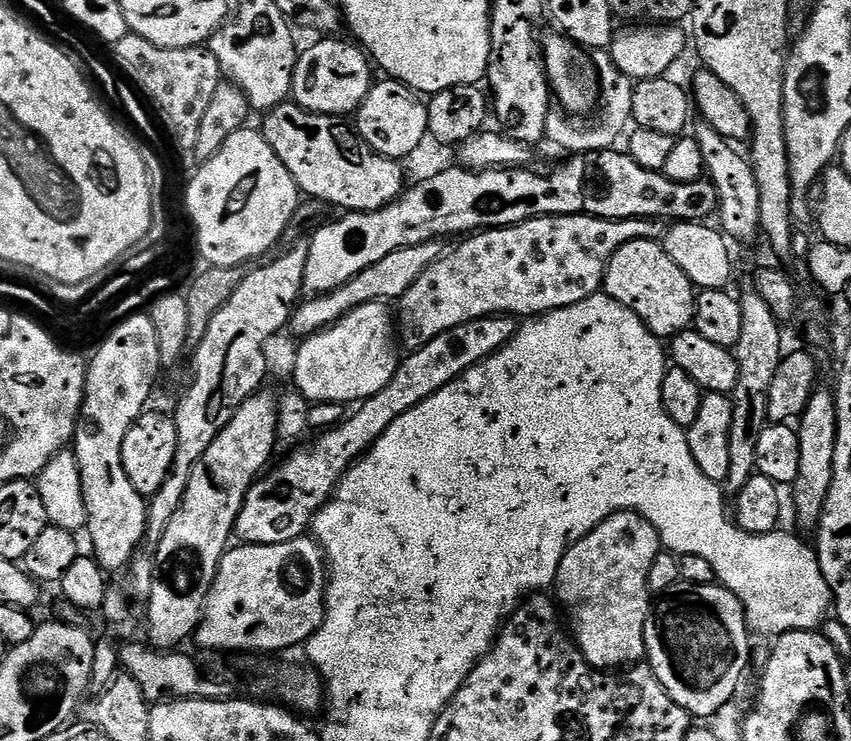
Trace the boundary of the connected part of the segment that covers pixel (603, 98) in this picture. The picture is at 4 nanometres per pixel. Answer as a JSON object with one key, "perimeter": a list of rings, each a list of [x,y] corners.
{"perimeter":[[[596,50],[591,53],[592,60],[596,63],[596,73],[600,76],[600,104],[602,111],[599,113],[600,125],[597,128],[587,128],[585,121],[580,118],[566,118],[560,110],[552,110],[548,113],[546,130],[544,131],[547,143],[557,144],[565,148],[568,154],[583,154],[586,152],[602,152],[613,147],[612,144],[620,136],[620,131],[630,124],[632,115],[632,89],[634,82],[622,72],[612,61],[611,55],[604,50]]]}

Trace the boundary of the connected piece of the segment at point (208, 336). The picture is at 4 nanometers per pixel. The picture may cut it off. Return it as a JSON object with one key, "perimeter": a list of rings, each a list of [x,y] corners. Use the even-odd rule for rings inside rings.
{"perimeter":[[[301,242],[301,244],[294,245],[289,252],[282,253],[277,260],[269,259],[264,262],[269,262],[269,264],[261,263],[256,266],[261,266],[261,268],[256,268],[253,272],[249,271],[245,275],[244,281],[238,286],[238,290],[234,290],[230,302],[226,302],[226,306],[222,306],[222,310],[218,310],[218,314],[214,314],[214,322],[210,322],[206,334],[195,345],[196,357],[192,360],[192,385],[185,390],[180,405],[177,406],[176,412],[174,411],[178,446],[174,454],[172,469],[166,482],[162,482],[162,490],[158,490],[148,500],[148,529],[144,535],[144,543],[140,545],[140,551],[132,557],[132,563],[126,572],[128,592],[140,602],[147,601],[149,594],[152,593],[152,581],[156,579],[158,542],[162,542],[162,534],[166,534],[166,526],[170,526],[170,518],[174,518],[178,506],[182,506],[182,496],[186,494],[190,474],[194,470],[198,458],[202,458],[202,454],[206,454],[206,450],[210,450],[210,442],[214,442],[214,438],[218,438],[218,434],[222,434],[226,422],[230,422],[230,418],[234,418],[238,406],[242,406],[242,402],[246,402],[246,398],[250,398],[255,392],[261,391],[263,384],[260,383],[263,382],[264,375],[268,372],[268,360],[264,357],[264,347],[267,346],[268,339],[275,332],[280,332],[283,328],[285,331],[289,327],[292,313],[301,303],[304,279],[306,278],[307,257],[307,243]]]}

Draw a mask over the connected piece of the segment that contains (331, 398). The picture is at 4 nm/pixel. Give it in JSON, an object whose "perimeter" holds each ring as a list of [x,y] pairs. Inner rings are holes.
{"perimeter":[[[380,301],[378,303],[364,303],[353,308],[342,319],[337,320],[331,328],[316,332],[305,337],[294,360],[295,389],[311,403],[343,403],[353,404],[363,402],[372,397],[379,390],[385,388],[390,382],[400,361],[398,354],[398,338],[394,314],[388,310],[389,305]]]}

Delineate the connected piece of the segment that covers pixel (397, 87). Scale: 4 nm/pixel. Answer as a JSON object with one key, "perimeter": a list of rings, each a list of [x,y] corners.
{"perimeter":[[[380,78],[373,83],[366,98],[354,113],[354,127],[361,138],[379,156],[388,156],[397,162],[403,161],[412,150],[417,150],[428,131],[427,103],[405,84],[391,78]]]}

